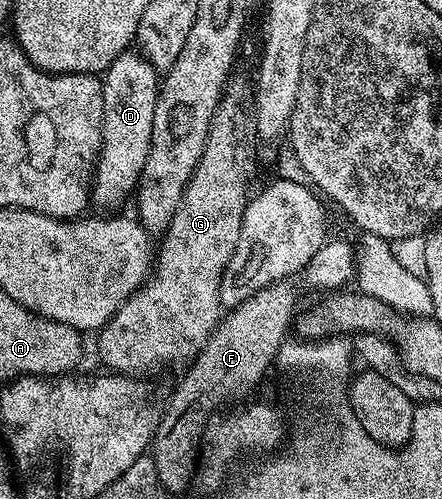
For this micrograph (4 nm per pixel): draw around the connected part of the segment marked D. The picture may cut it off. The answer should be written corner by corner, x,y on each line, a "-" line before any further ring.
128,50
122,52
120,56
115,59
113,63
107,68
106,72
102,73
101,76
103,84
103,94
104,94
104,118
103,118
103,142
102,147
97,153
97,163
99,165
95,168
95,189
92,187
89,192
90,199
95,200
103,208
115,208
127,195
134,193
136,191
139,177
143,174
143,167
145,162
149,158
149,150
151,149
151,135
153,134
153,114
157,110
157,98
159,97
159,86
161,83
160,73
155,71
153,65
143,57
142,52
138,50

